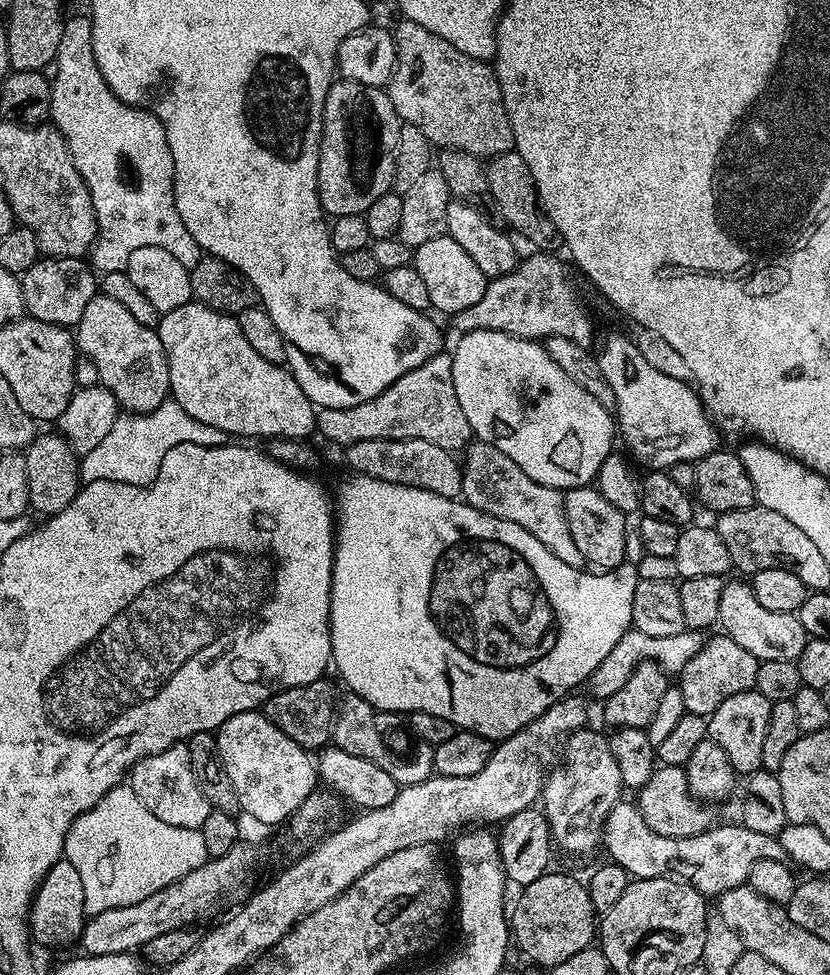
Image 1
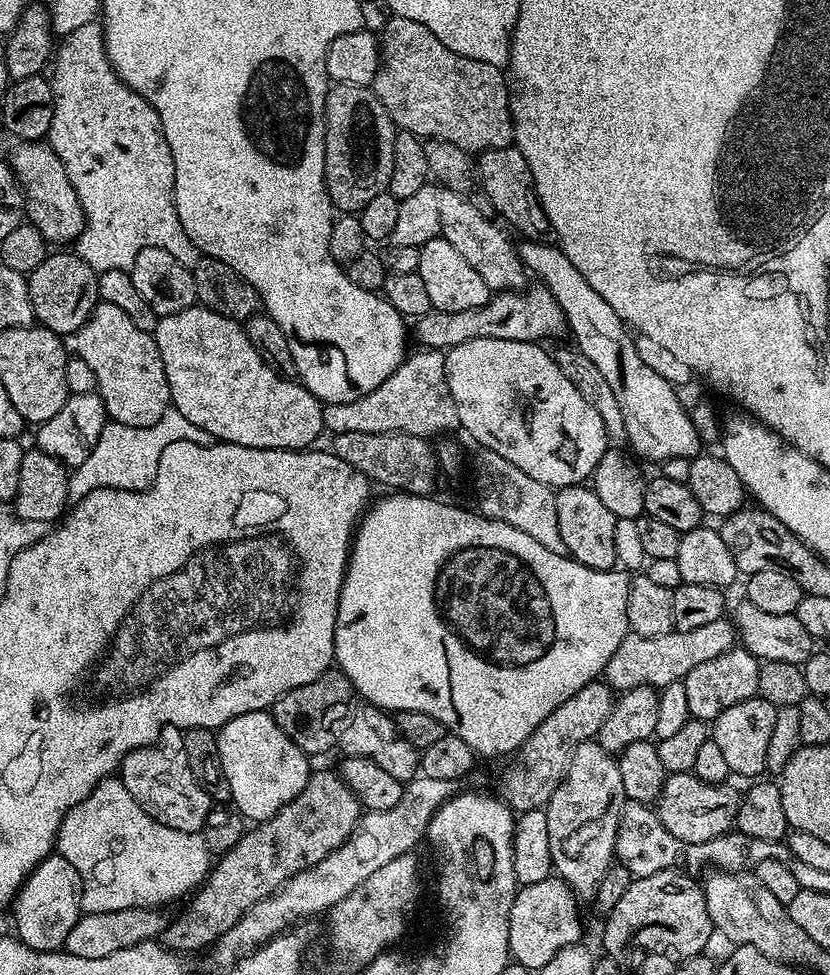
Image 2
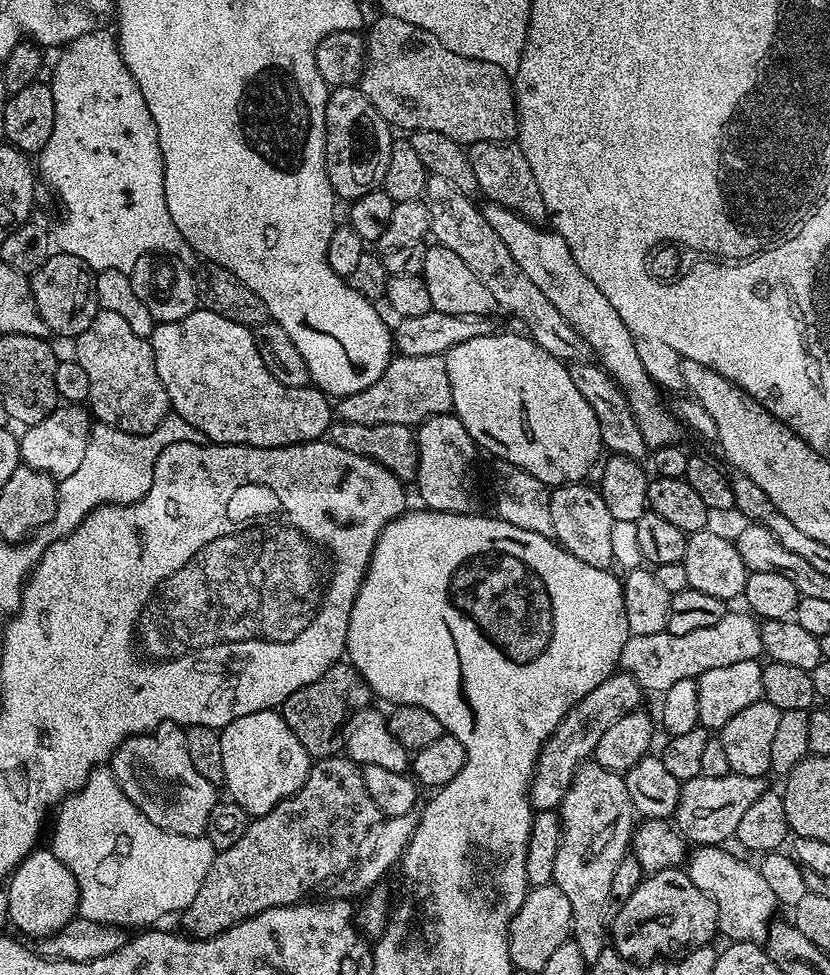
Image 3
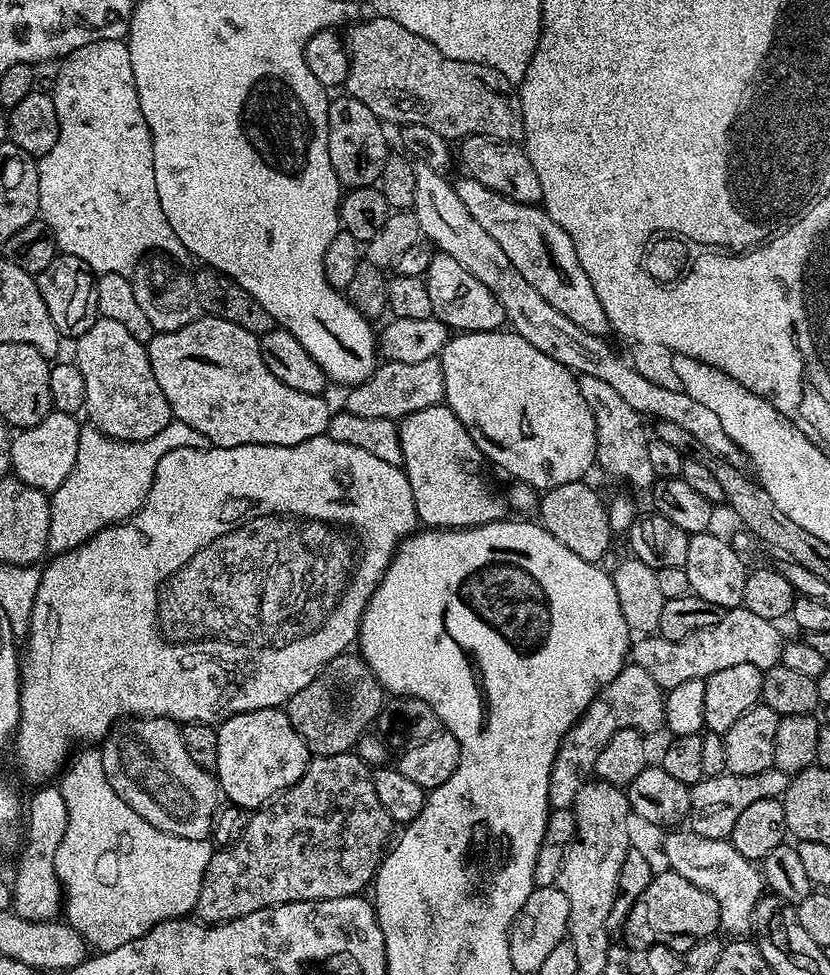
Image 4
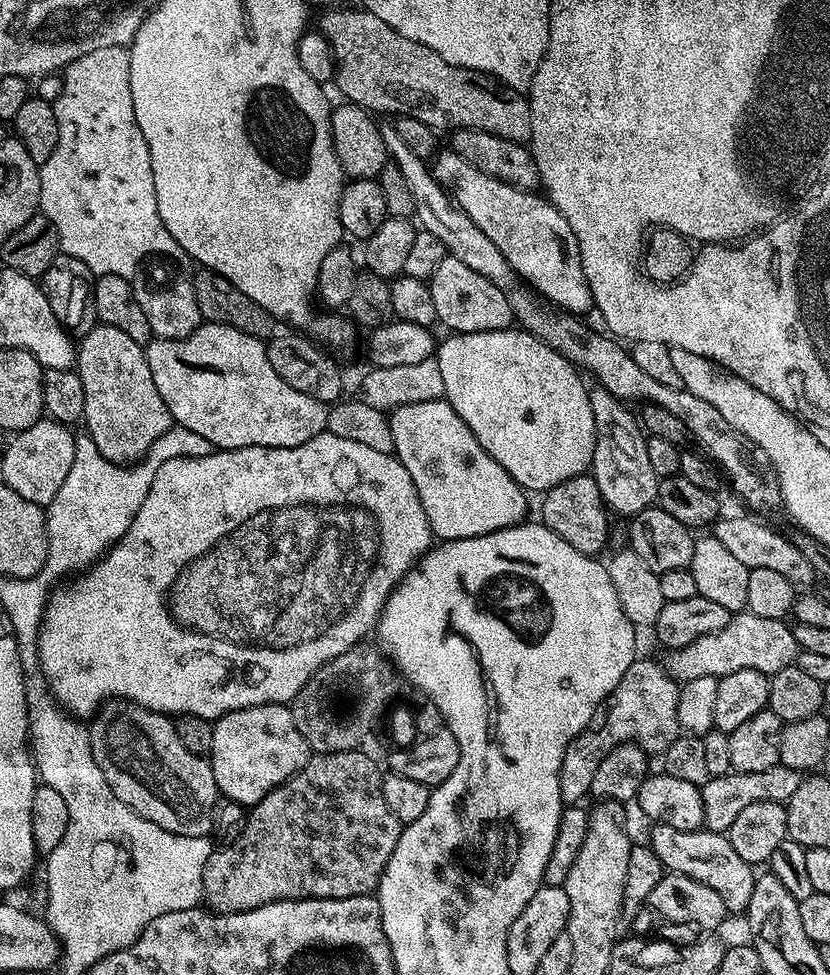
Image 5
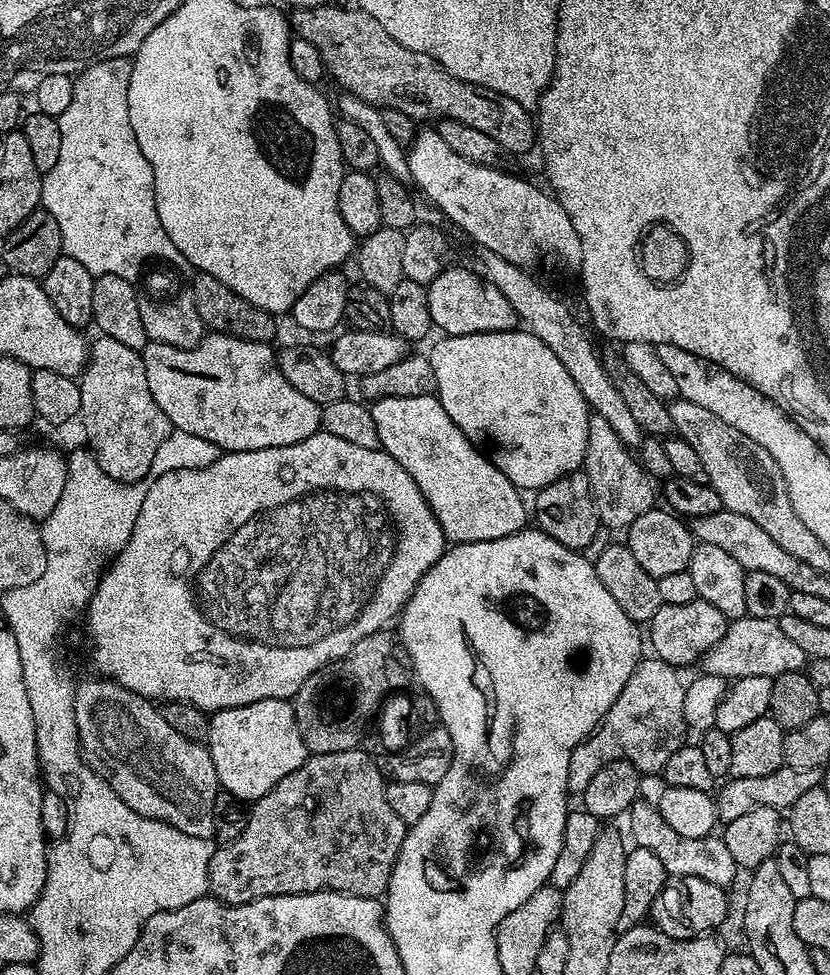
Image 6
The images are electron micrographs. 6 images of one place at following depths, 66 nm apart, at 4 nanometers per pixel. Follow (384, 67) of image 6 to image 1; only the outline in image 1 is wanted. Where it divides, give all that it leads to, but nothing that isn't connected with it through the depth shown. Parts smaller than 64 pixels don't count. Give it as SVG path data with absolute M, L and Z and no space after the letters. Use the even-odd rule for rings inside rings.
M401 19L399 23L400 25L394 28L396 69L392 71L392 79L388 81L386 91L401 121L416 126L430 144L440 150L465 152L481 158L491 158L513 151L516 146L514 130L506 114L495 67L487 60L470 58L470 54L454 50L454 46L450 46L446 38L430 34L430 30L426 30L426 26L418 26L418 22Z

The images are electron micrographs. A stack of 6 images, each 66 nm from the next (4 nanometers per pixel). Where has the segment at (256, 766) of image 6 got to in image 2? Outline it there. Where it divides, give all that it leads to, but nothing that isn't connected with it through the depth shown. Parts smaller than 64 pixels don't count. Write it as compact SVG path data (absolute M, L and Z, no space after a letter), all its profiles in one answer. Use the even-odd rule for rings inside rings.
M271 711L238 714L216 732L218 754L226 782L230 782L231 803L248 822L268 820L286 806L306 786L310 775L309 757L294 746L274 722Z

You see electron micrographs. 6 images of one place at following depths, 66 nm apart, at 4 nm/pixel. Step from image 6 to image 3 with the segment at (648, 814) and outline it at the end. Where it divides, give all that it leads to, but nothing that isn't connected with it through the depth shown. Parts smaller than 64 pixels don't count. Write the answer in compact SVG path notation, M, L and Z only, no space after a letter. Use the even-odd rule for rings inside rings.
M706 844L691 849L686 860L690 882L714 902L718 910L719 933L729 941L754 941L763 943L768 936L768 926L777 915L778 905L766 878L762 878L755 863L739 860L727 847Z

